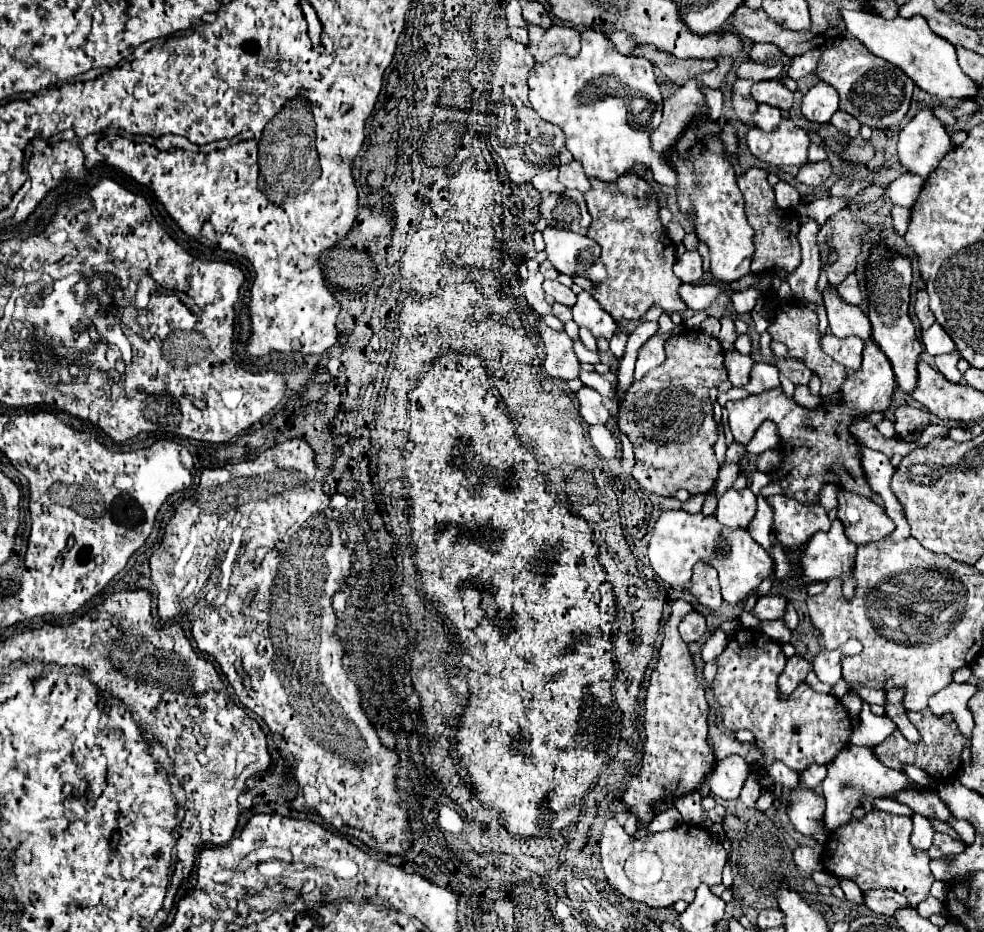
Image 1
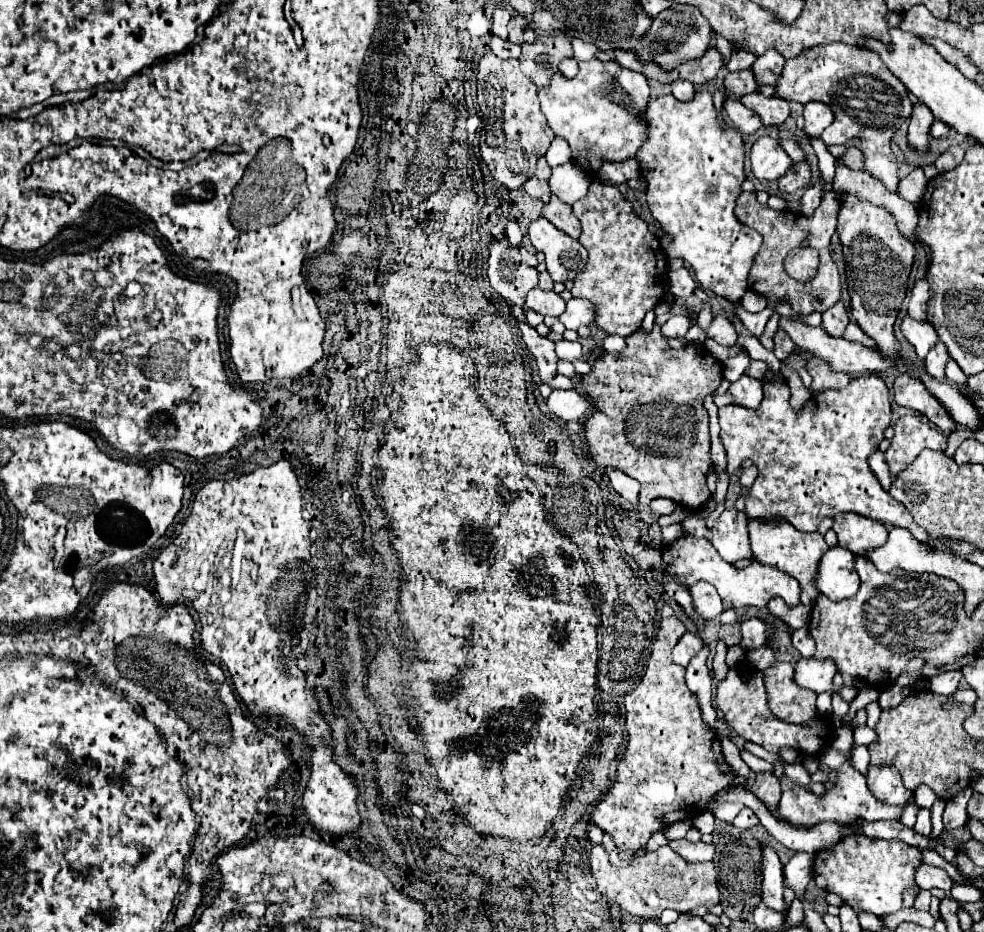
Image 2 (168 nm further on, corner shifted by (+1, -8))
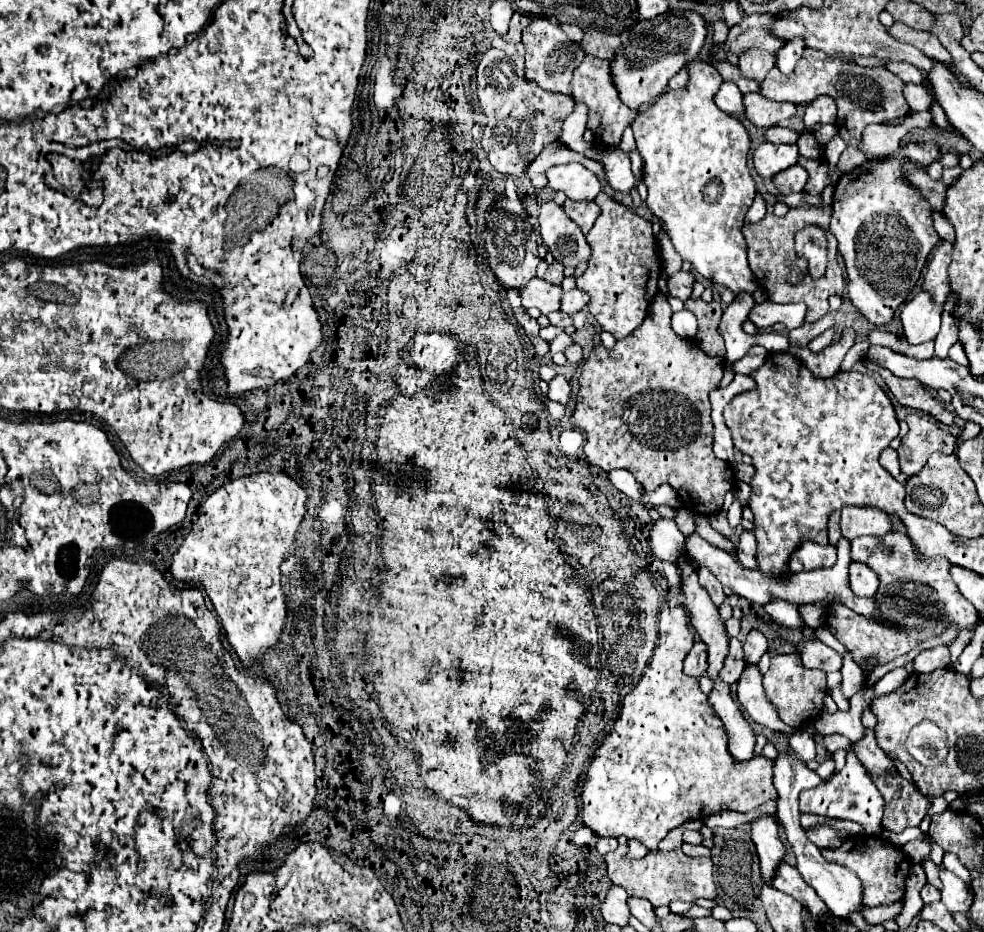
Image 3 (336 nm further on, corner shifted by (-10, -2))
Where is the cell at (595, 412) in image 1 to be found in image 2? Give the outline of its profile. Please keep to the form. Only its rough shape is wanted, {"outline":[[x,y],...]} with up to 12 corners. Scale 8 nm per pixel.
{"outline":[[552,390],[548,412],[560,420],[584,420],[590,402],[576,390]]}

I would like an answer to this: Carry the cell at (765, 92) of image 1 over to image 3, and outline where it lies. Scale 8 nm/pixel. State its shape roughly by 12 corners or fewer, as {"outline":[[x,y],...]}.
{"outline":[[745,94],[745,114],[761,128],[797,114],[797,104]]}

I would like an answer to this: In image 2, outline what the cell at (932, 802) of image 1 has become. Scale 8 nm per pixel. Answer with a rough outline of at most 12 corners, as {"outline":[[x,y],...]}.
{"outline":[[872,766],[870,792],[884,804],[906,806],[914,796],[896,768]]}

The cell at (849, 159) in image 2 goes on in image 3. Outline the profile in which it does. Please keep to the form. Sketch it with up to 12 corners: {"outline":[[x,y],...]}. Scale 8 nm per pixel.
{"outline":[[847,146],[839,158],[844,174],[867,160],[858,148]]}

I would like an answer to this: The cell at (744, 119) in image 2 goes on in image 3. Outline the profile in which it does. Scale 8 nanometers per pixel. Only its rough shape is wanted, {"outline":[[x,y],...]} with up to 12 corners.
{"outline":[[723,82],[715,104],[743,116],[743,94],[733,82]]}

